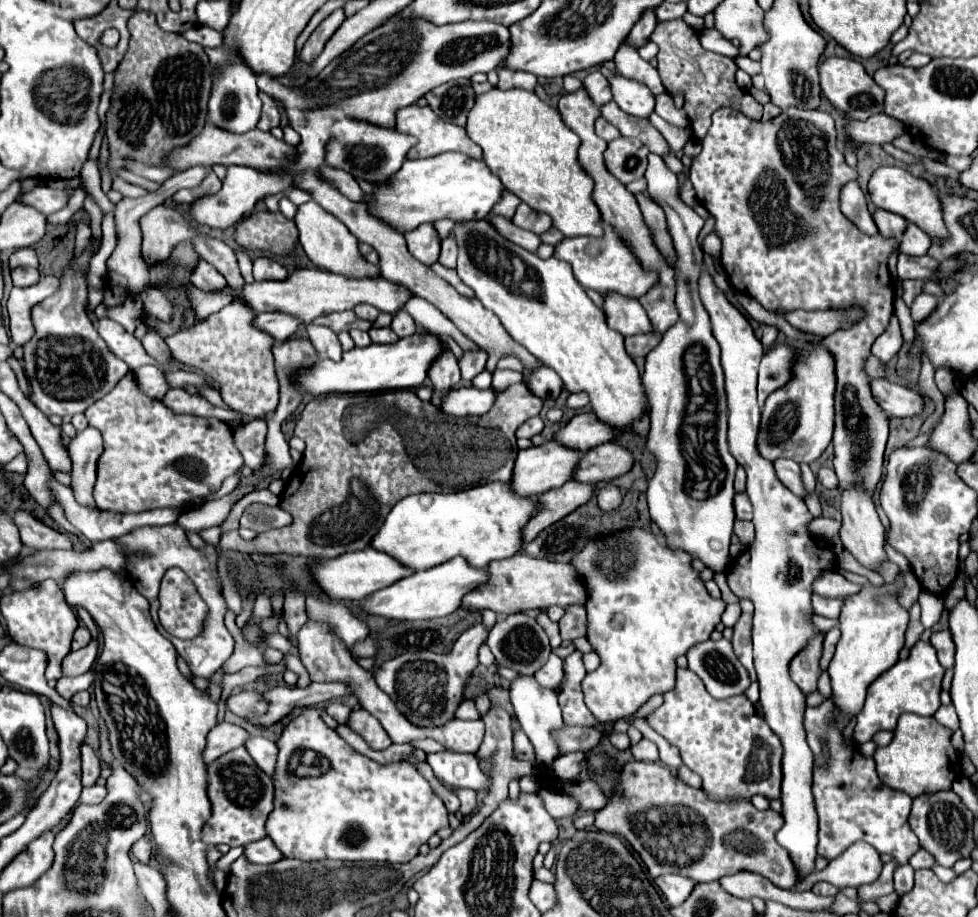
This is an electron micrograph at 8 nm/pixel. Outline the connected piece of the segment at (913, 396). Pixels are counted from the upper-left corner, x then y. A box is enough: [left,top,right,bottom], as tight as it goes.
[870,380,922,416]

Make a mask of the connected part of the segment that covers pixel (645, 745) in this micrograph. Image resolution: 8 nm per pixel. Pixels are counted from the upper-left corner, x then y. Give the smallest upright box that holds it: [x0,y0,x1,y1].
[630,738,658,762]

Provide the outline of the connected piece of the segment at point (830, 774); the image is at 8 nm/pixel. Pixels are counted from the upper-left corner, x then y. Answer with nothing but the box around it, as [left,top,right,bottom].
[804,700,920,864]

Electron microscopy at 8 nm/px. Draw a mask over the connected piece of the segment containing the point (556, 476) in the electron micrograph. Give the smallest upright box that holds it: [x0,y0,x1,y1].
[512,440,582,496]

